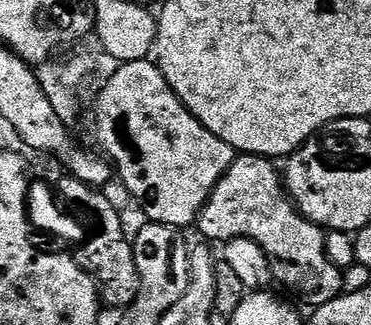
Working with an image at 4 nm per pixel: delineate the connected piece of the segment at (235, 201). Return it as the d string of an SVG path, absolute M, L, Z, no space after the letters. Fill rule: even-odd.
M239 153L234 159L234 163L228 168L228 172L216 184L216 188L210 193L210 198L206 201L201 214L198 216L196 230L199 230L206 238L211 238L214 242L225 244L233 238L251 238L253 242L258 242L263 250L270 255L275 263L282 262L282 278L286 281L286 286L294 294L299 294L310 308L317 308L328 304L332 299L343 293L342 276L343 271L339 270L326 251L326 234L322 227L315 222L309 222L307 218L299 212L294 204L294 199L290 197L283 175L280 173L271 159L261 154Z

